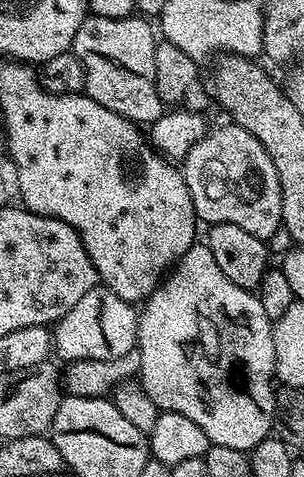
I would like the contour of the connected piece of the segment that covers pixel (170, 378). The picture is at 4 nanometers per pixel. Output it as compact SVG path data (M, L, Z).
M195 242L140 305L135 348L141 354L139 379L143 390L147 390L151 402L155 402L160 411L191 418L191 422L207 434L210 444L232 446L249 453L273 432L273 325L274 321L263 314L260 295L235 286L235 282L215 266L208 243Z

